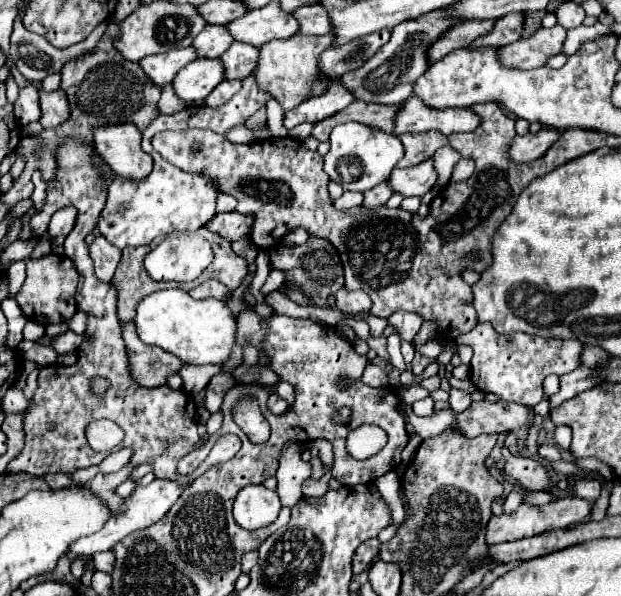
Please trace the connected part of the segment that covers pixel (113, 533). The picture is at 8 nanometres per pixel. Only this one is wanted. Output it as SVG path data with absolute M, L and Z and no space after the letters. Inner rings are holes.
M155 479L151 485L147 485L147 487L137 487L137 489L125 499L125 511L123 511L123 513L111 513L101 531L77 539L75 543L69 545L67 553L73 555L73 557L89 557L89 555L93 555L93 553L97 553L97 551L107 551L107 549L111 549L111 547L113 547L115 543L119 543L127 533L137 531L137 529L145 529L147 525L153 525L155 521L159 521L159 519L171 509L171 505L177 501L179 493L181 493L185 487L187 487L187 485L179 485L179 483L175 483L175 481L157 481L157 479Z

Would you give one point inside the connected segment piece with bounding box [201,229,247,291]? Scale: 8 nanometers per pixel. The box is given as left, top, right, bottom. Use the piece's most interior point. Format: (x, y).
(230, 268)

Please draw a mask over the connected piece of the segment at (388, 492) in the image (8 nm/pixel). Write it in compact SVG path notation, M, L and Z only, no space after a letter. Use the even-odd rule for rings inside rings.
M389 471L389 473L385 473L383 477L375 479L375 485L377 485L381 497L387 499L385 503L391 507L391 509L389 509L391 515L393 515L393 517L391 517L391 525L401 525L401 523L405 521L405 507L403 507L403 501L401 501L401 497L399 497L401 485L399 485L399 475L397 475L397 471Z

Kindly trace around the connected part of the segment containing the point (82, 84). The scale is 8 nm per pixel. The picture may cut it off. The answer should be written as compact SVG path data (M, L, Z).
M109 25L107 31L103 33L103 37L99 39L99 43L95 45L95 49L81 53L79 57L75 57L63 65L61 87L69 97L71 117L65 123L39 133L39 137L43 137L43 141L47 141L47 149L43 149L43 157L31 157L31 137L20 141L17 151L27 157L27 165L25 165L21 177L13 181L13 187L1 195L3 203L9 209L25 199L23 185L31 183L31 173L35 169L41 169L43 179L51 181L51 175L55 173L53 151L55 151L55 145L59 145L59 141L63 141L67 137L83 137L93 145L93 127L115 125L115 123L135 123L143 131L159 115L157 101L161 97L161 89L145 77L143 69L139 69L137 63L131 63L131 61L119 57L119 53L115 53L113 41L117 35L119 35L117 25Z

